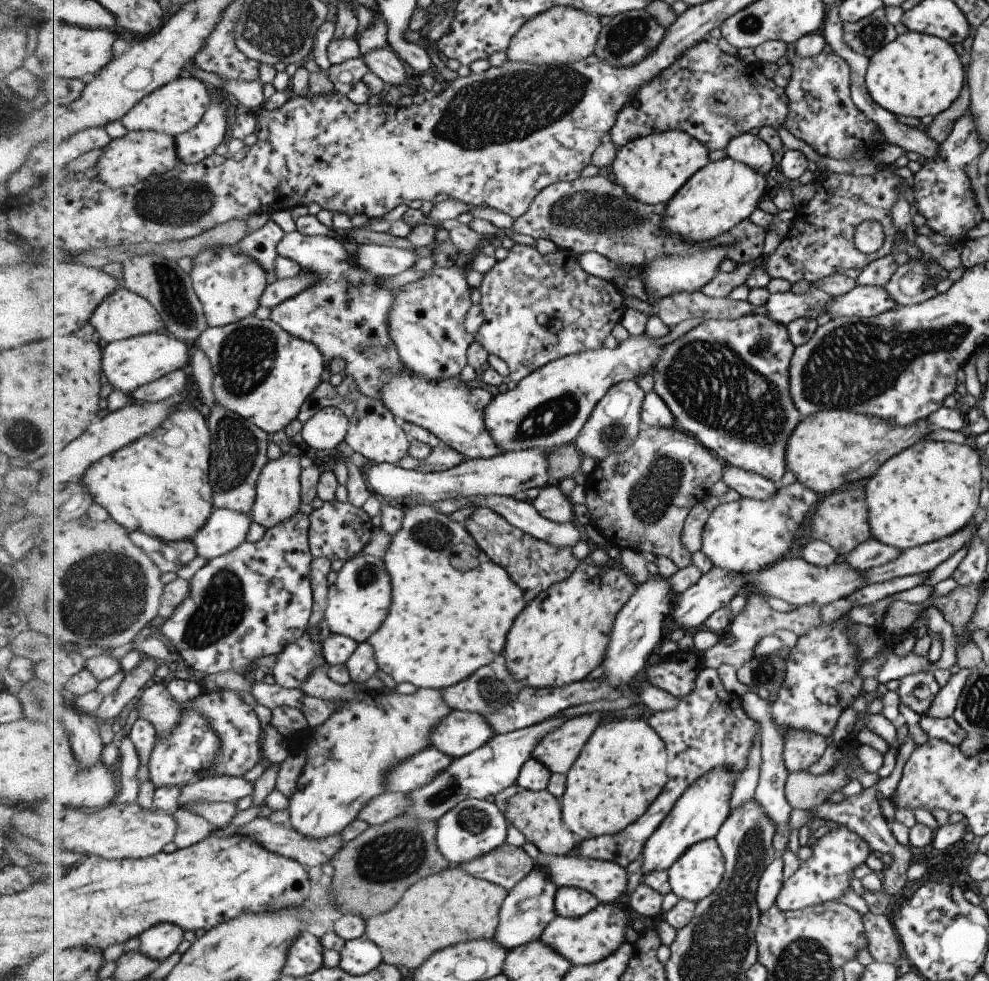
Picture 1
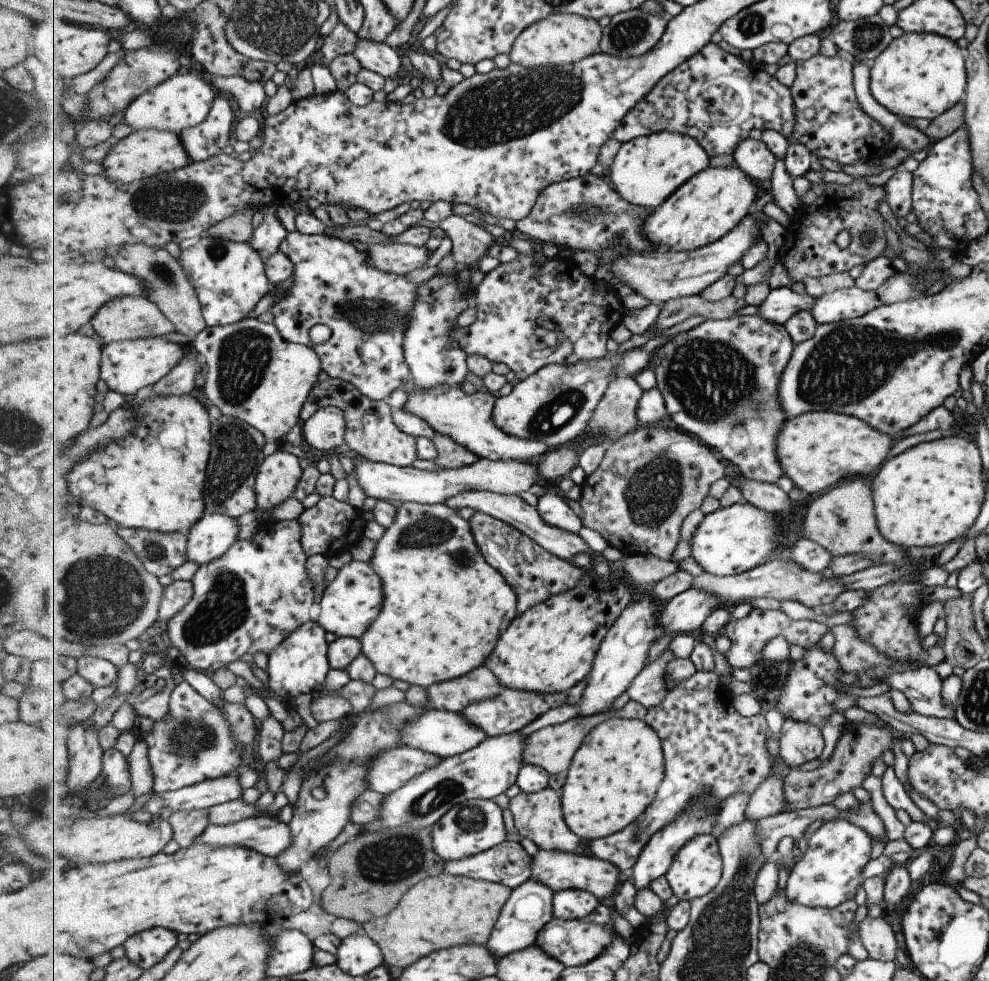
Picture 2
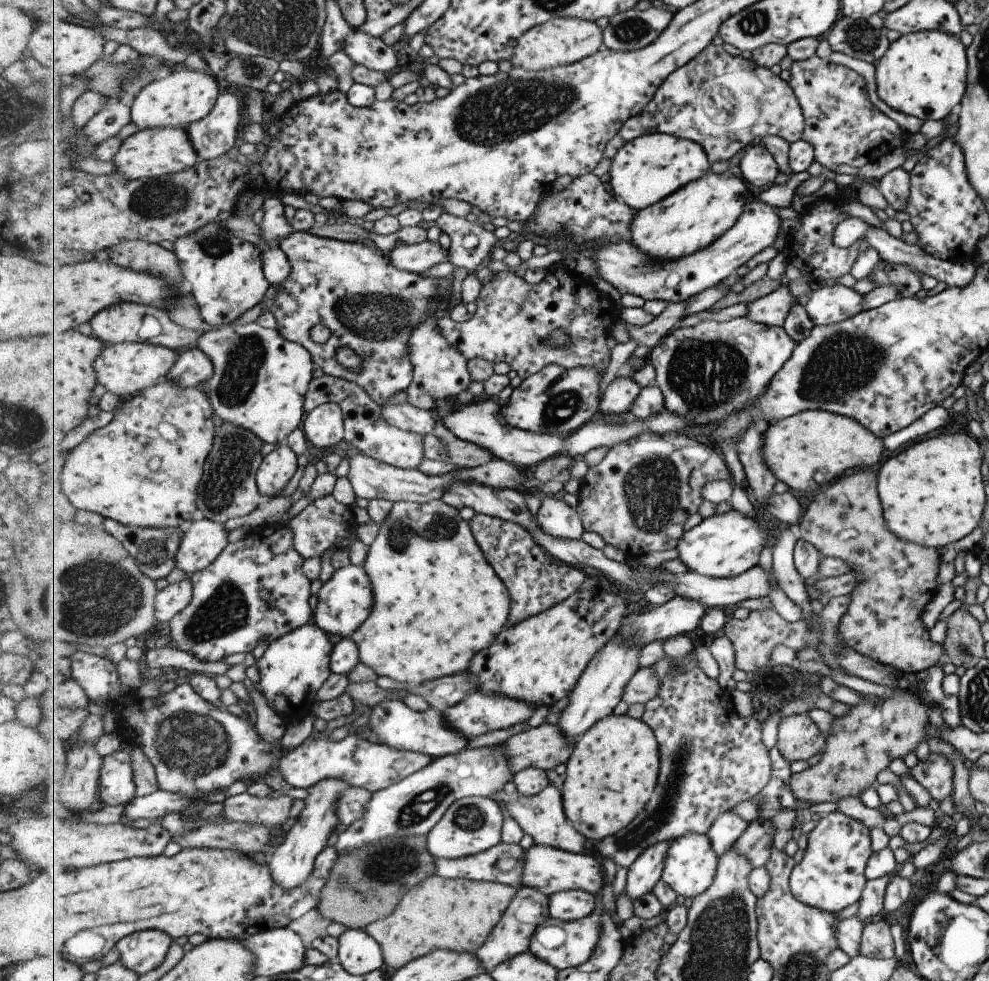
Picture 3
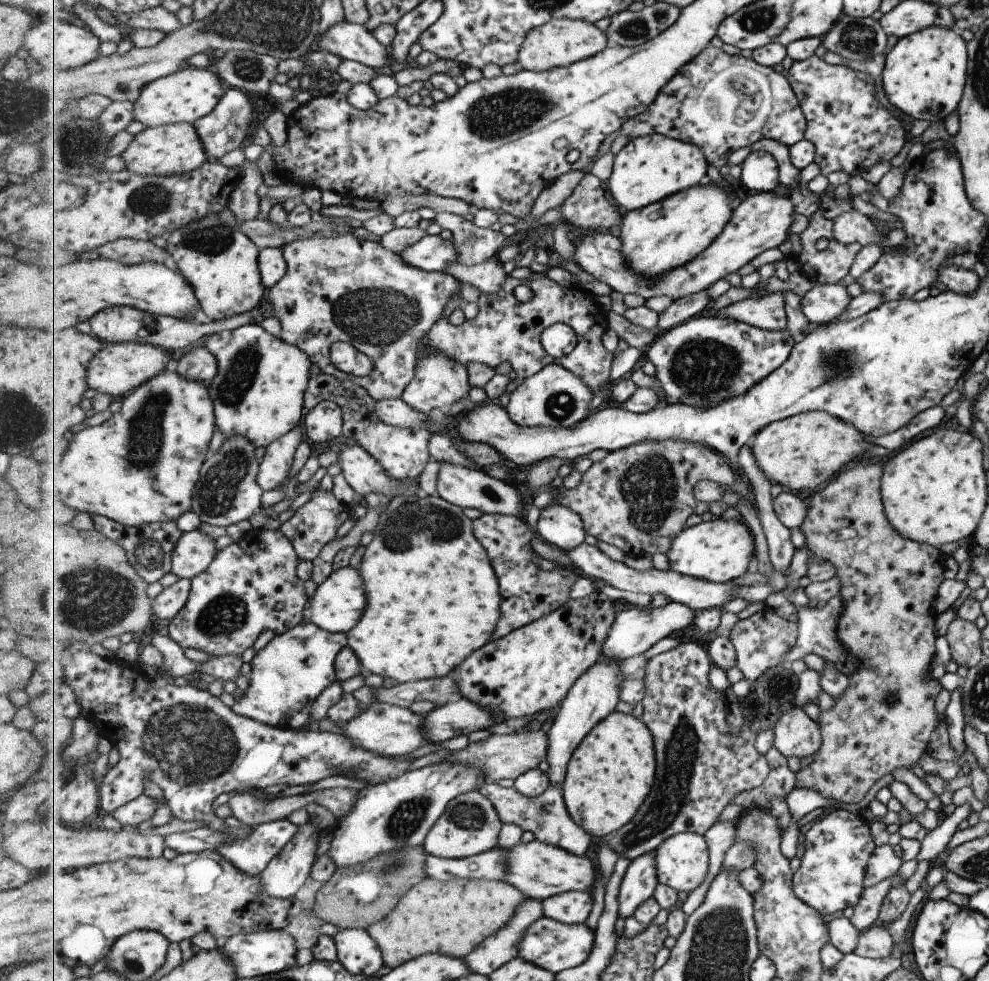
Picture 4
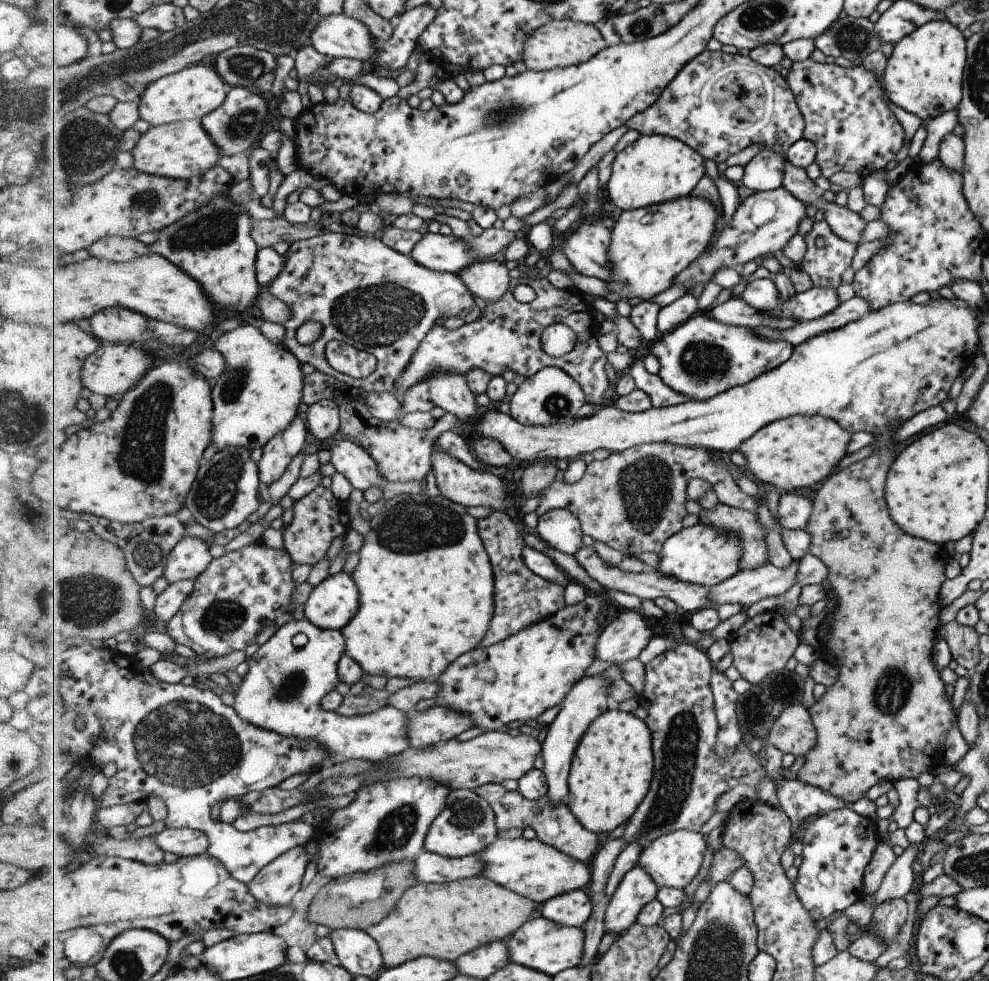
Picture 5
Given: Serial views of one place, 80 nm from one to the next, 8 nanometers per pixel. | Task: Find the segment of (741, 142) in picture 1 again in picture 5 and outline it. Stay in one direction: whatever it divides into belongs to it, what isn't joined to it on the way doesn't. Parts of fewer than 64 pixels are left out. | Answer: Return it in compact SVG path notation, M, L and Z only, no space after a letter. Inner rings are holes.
M763 149L744 166L743 193L773 191L783 187L786 162L783 154Z

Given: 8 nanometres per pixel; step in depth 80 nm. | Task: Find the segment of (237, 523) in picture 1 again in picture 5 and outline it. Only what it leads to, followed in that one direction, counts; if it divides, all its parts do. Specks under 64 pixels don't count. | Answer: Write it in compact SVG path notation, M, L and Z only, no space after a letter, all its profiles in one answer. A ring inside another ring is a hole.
M184 537L169 554L163 578L169 584L197 579L214 562L209 547L201 538Z

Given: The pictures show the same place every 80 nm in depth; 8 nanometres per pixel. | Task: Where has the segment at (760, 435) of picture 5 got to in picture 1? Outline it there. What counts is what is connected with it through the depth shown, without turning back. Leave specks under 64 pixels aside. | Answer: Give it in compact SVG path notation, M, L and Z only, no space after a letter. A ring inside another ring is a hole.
M850 410L818 411L804 418L791 435L787 447L788 468L795 473L797 480L815 491L815 494L826 496L827 492L835 492L841 486L845 488L845 484L853 486L867 480L888 458L920 441L929 432L927 419L919 419L900 427L886 425L885 421L877 417Z

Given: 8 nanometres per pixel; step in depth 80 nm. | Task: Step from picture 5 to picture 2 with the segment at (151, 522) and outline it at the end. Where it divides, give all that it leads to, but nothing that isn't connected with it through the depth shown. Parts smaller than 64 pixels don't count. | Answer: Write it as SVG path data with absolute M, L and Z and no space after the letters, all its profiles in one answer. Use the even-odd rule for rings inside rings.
M119 526L118 533L133 550L138 552L147 570L157 576L173 574L188 560L188 535L130 529L123 526Z

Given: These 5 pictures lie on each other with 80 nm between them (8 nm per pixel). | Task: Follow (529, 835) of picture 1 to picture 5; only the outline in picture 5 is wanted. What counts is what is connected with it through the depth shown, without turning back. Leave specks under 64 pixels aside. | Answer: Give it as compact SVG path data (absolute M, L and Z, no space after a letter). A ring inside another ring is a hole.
M499 783L479 786L477 792L494 808L499 830L519 828L523 831L525 828L531 828L536 832L538 839L573 856L575 860L583 863L593 860L597 844L599 844L599 836L597 836L597 832L588 830L579 822L579 818L573 814L568 802L563 806L557 806L557 810L555 810L549 804L547 797L541 800L529 800L517 790L512 792L505 790Z

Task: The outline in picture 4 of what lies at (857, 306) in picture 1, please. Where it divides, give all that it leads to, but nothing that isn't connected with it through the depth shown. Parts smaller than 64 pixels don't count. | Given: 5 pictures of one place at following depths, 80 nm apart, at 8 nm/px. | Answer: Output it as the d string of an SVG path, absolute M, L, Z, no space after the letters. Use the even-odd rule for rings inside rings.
M842 283L814 284L802 297L803 312L811 324L824 325L835 321L851 299Z

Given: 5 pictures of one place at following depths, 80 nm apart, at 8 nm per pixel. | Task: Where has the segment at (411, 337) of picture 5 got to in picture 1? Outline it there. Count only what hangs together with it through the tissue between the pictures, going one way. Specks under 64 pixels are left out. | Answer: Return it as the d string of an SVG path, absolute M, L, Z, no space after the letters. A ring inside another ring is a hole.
M298 230L291 231L279 240L277 252L282 257L301 263L305 272L317 274L320 279L294 297L271 308L269 318L297 338L318 344L326 362L341 356L346 364L338 379L348 372L351 379L357 381L363 394L381 399L382 390L405 368L389 332L390 314L398 304L402 287L383 287L377 277L358 266L353 260L351 249L343 247L341 241L330 236L307 236Z

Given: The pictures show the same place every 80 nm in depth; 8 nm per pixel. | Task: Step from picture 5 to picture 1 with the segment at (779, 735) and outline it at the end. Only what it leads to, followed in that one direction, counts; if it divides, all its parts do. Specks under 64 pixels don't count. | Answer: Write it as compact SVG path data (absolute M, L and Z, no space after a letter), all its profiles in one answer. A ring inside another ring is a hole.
M781 730L784 738L784 759L791 773L809 772L826 747L826 739L811 731Z

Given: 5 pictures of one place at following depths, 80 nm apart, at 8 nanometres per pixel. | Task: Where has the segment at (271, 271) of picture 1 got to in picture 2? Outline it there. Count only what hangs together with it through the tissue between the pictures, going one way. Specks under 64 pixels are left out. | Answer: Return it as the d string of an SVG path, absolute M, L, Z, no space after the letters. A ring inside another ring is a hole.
M263 206L260 210L263 214L262 222L255 228L252 239L248 242L266 261L280 251L281 243L289 234L281 220L275 217L276 206Z

